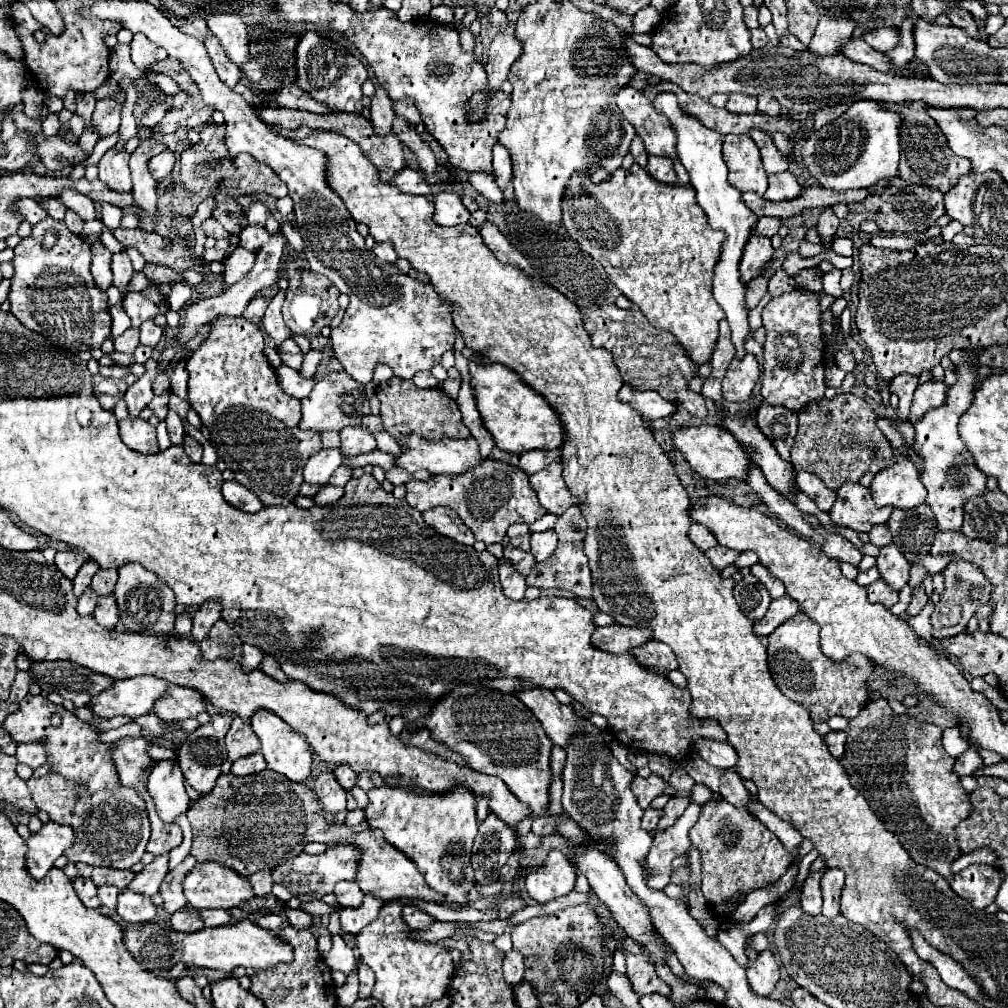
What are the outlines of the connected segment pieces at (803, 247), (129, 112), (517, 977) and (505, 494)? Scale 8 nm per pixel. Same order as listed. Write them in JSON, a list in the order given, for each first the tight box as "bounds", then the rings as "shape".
[{"bounds":[798,238,824,258],"shape":[[[804,238],[800,243],[798,252],[804,258],[808,258],[819,254],[823,250],[824,250],[823,246],[821,247],[819,245],[812,244],[809,241],[807,241],[806,238]]]},{"bounds":[115,89,139,149],"shape":[[[127,89],[127,91],[129,91],[129,93],[127,93],[125,101],[121,103],[121,127],[119,127],[119,131],[117,131],[119,139],[117,139],[117,143],[115,143],[115,149],[117,149],[117,147],[123,149],[125,143],[137,133],[137,119],[135,119],[133,109],[135,109],[137,103],[139,103],[139,93],[137,93],[135,89]]]},{"bounds":[503,951,523,985],"shape":[[[509,951],[503,959],[503,977],[509,979],[513,985],[517,985],[523,979],[523,957],[519,955],[519,951]]]},{"bounds":[405,459,547,543],"shape":[[[485,459],[471,471],[465,471],[457,479],[447,475],[435,475],[429,481],[411,479],[407,485],[405,501],[417,511],[427,511],[437,505],[451,507],[463,519],[463,523],[473,531],[475,539],[483,543],[501,543],[507,527],[513,523],[533,523],[541,519],[547,511],[541,507],[537,493],[529,485],[525,473],[519,467],[505,461]]]}]

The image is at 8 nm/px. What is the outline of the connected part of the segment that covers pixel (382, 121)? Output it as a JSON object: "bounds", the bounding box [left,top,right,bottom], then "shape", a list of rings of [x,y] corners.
{"bounds":[371,85,395,137],"shape":[[[377,85],[377,93],[373,95],[371,101],[373,101],[373,105],[371,105],[371,125],[373,125],[373,131],[375,131],[375,135],[385,137],[385,135],[389,135],[391,123],[393,123],[393,117],[395,117],[393,101],[389,99],[387,91],[381,85]]]}

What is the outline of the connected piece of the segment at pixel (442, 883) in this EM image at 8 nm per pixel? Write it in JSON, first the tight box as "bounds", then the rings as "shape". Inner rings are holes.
{"bounds":[367,783,479,903],"shape":[[[383,783],[381,787],[367,791],[367,797],[367,823],[381,829],[393,847],[407,853],[407,857],[417,863],[417,869],[423,873],[431,889],[447,895],[451,901],[465,903],[465,895],[469,889],[473,889],[475,883],[469,865],[471,847],[479,825],[475,815],[475,793],[471,793],[471,789],[467,791],[467,785],[463,783],[453,785],[451,791],[445,793],[417,793]]]}

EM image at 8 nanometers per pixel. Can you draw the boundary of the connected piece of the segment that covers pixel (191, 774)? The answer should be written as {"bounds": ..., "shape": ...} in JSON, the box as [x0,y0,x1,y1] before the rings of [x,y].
{"bounds":[177,713,231,795],"shape":[[[217,713],[211,717],[211,721],[207,725],[201,725],[197,731],[189,733],[189,737],[177,747],[177,761],[179,761],[179,767],[187,779],[187,783],[199,793],[199,795],[207,795],[217,777],[221,775],[221,765],[227,761],[227,751],[225,751],[225,733],[227,733],[227,727],[231,723],[231,715],[229,713]]]}

